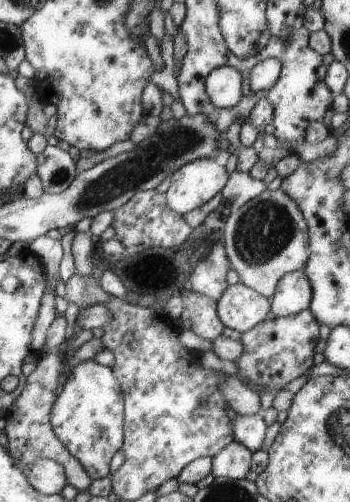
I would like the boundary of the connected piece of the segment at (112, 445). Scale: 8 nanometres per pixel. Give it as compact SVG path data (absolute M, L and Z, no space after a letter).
M93 358L77 364L69 373L69 378L56 396L50 410L50 423L55 436L65 445L87 471L92 480L110 476L111 458L122 449L124 441L124 400L121 386L113 374L111 367L99 364Z

